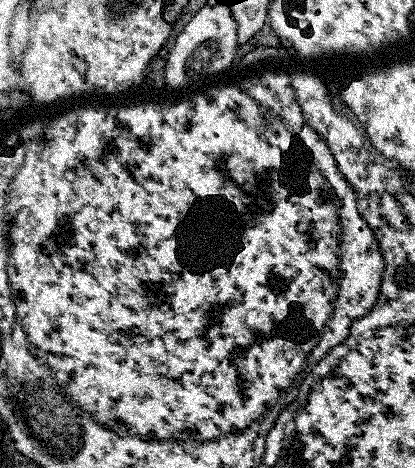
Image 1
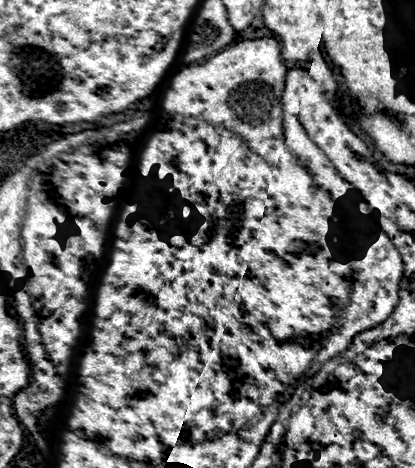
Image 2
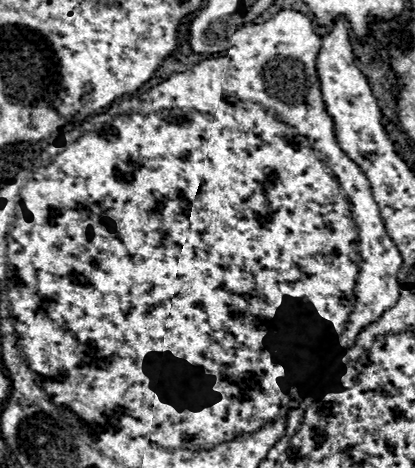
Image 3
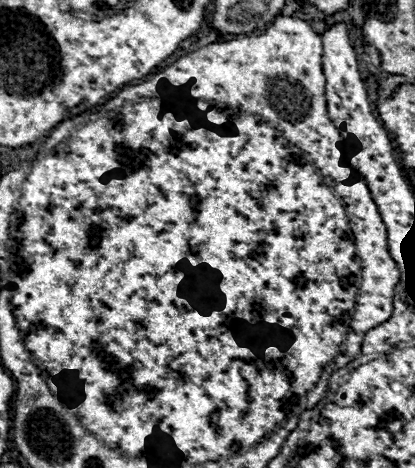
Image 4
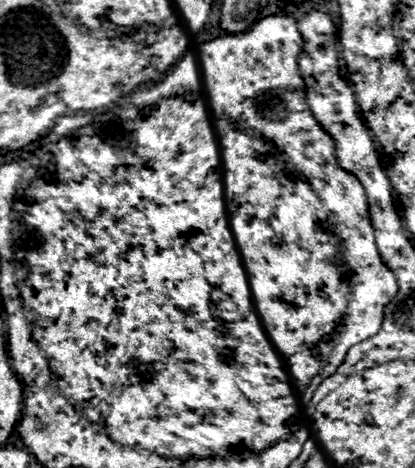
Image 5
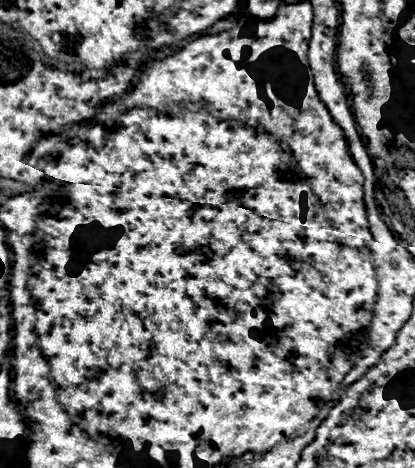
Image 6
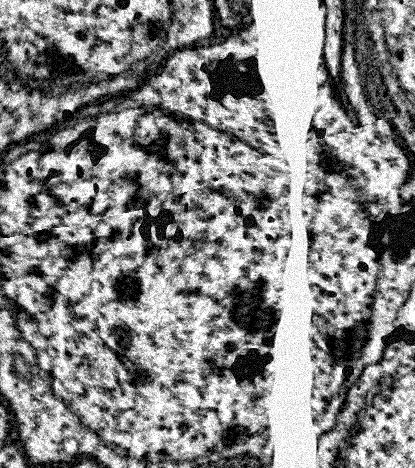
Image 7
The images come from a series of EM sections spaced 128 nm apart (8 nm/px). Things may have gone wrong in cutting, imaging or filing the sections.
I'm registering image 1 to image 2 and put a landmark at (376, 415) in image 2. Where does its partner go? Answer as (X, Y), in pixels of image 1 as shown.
(387, 402)

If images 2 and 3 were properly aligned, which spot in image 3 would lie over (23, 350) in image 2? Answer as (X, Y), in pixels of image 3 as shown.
(0, 350)

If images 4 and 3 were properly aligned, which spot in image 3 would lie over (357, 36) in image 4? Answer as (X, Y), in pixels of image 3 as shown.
(360, 24)

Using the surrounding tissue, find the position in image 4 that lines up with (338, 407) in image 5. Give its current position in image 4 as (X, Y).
(358, 399)

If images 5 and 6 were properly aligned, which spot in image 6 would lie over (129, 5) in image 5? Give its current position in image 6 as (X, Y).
(91, 12)

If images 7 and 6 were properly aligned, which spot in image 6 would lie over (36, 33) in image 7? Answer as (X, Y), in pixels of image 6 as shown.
(51, 42)

